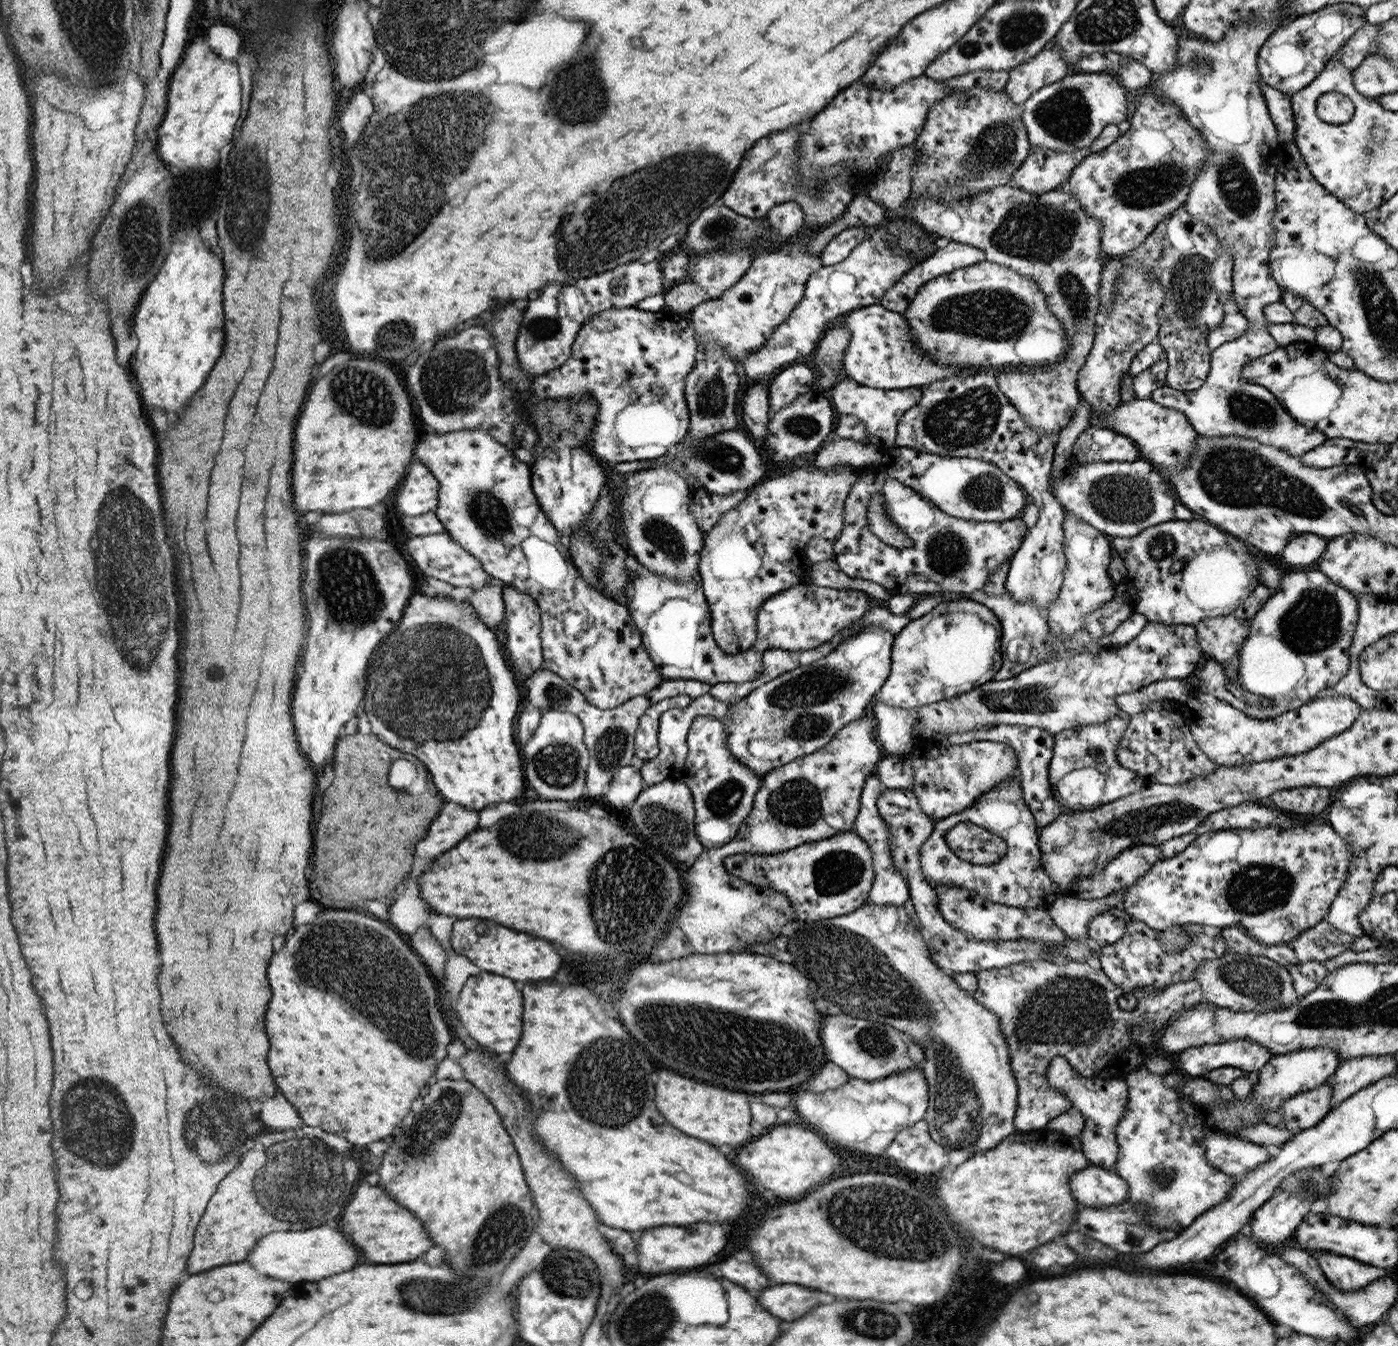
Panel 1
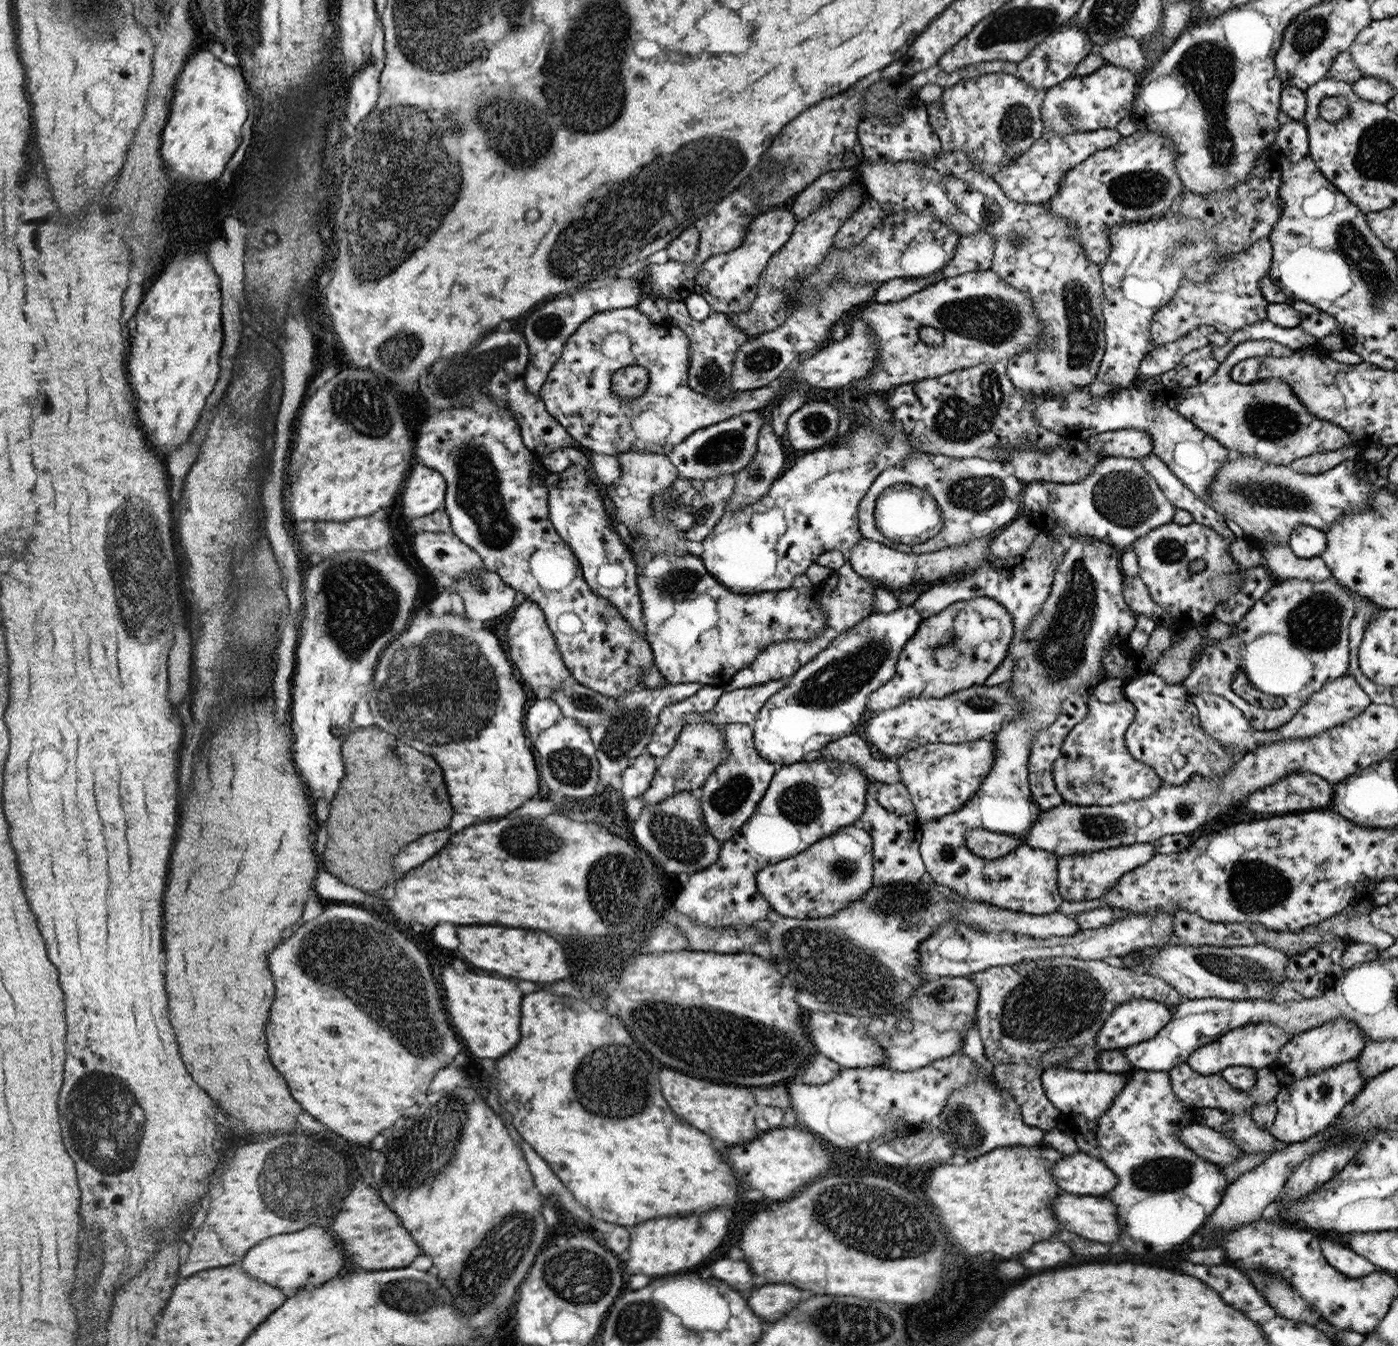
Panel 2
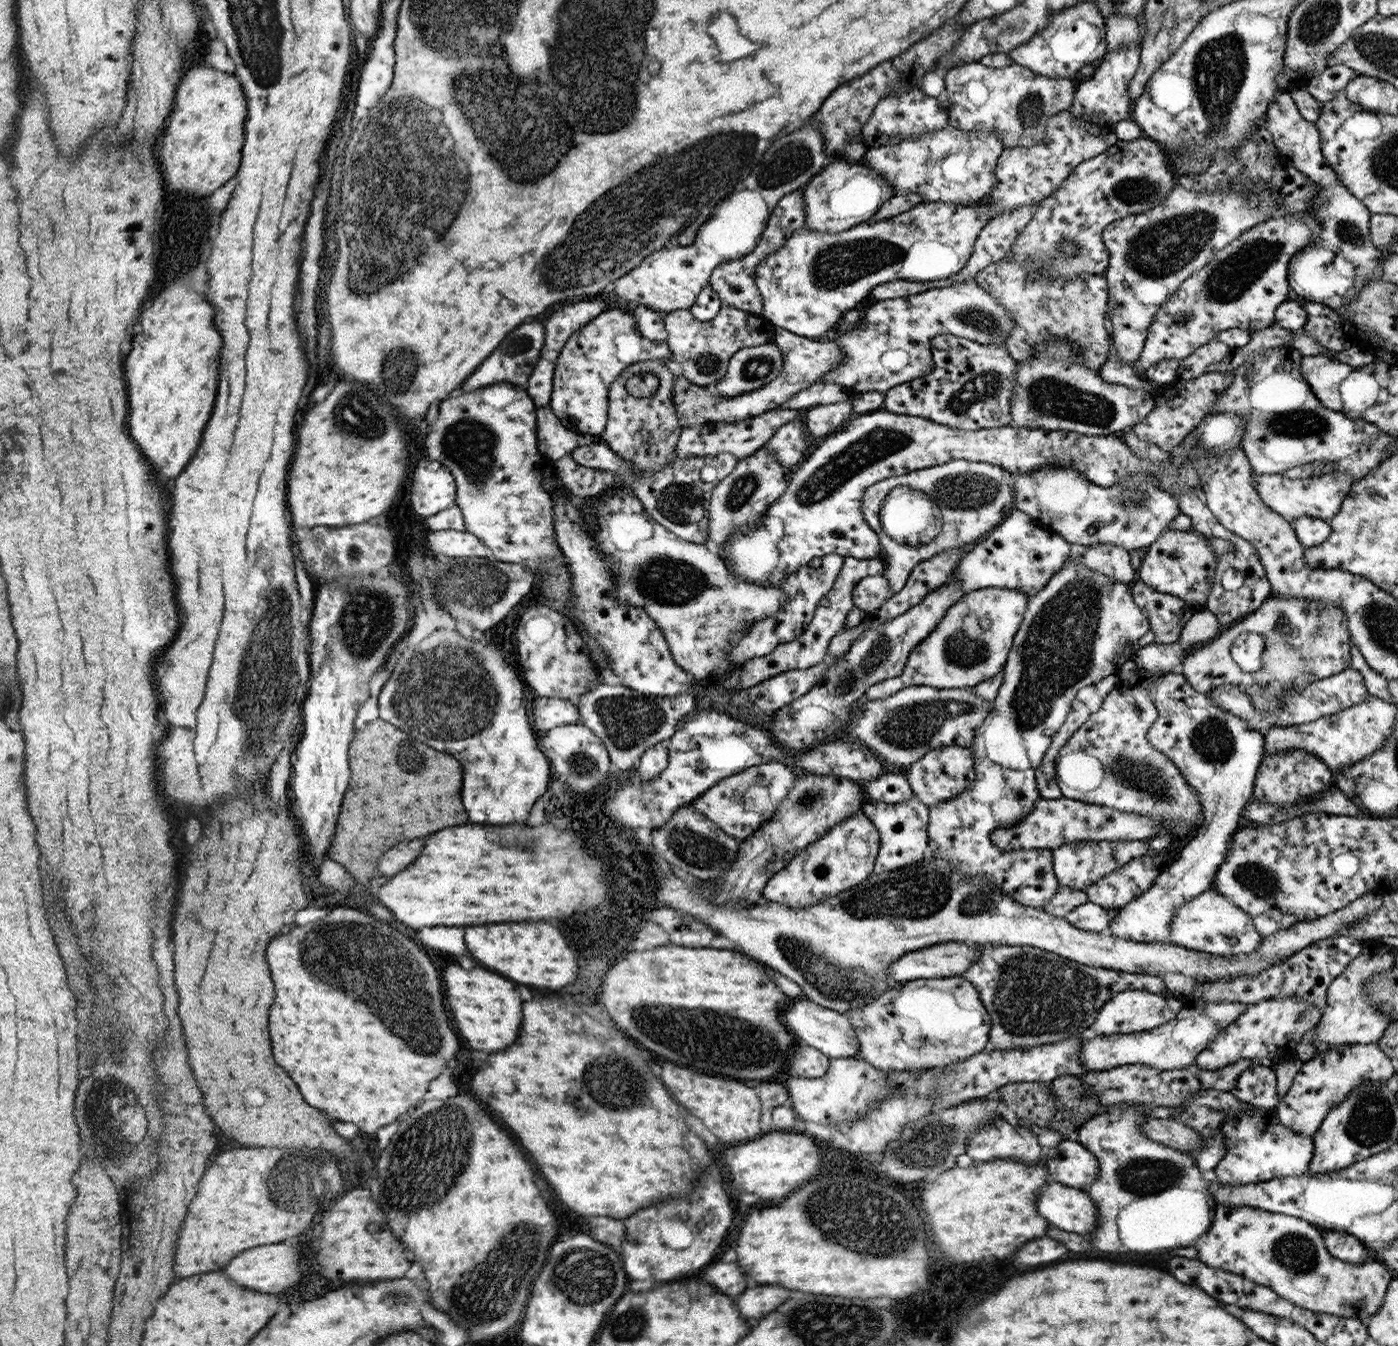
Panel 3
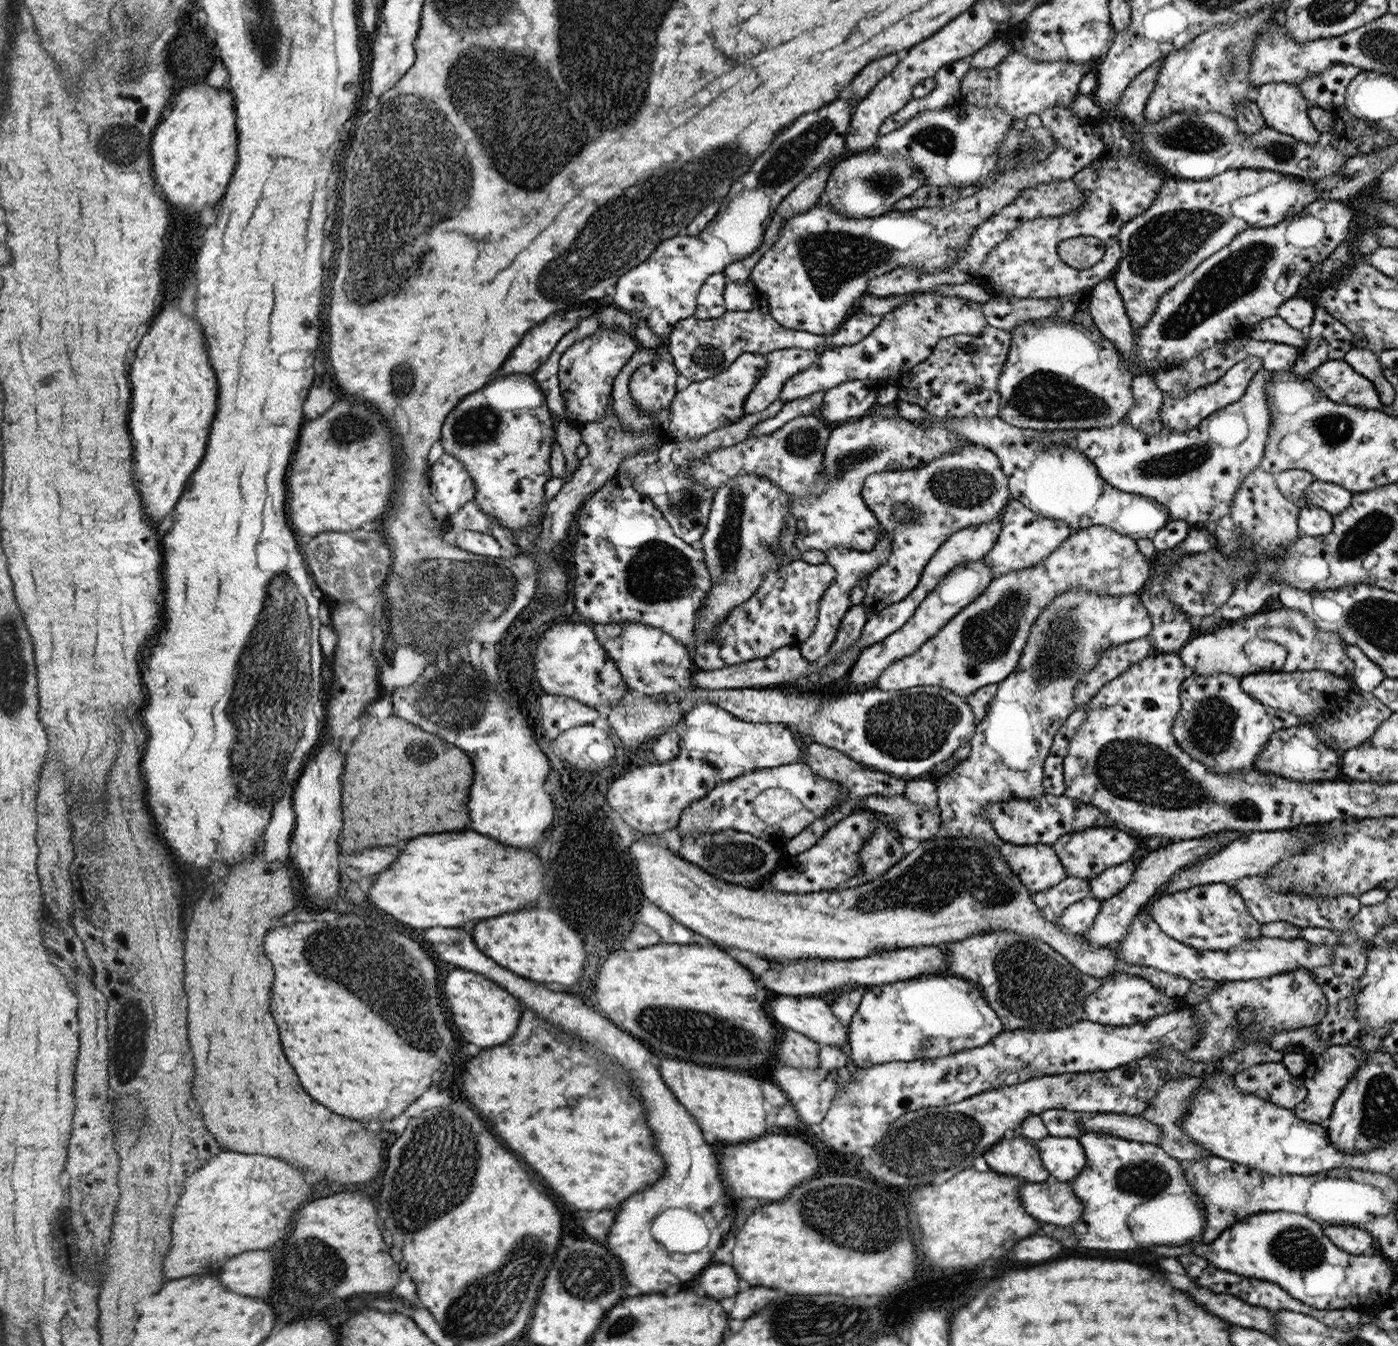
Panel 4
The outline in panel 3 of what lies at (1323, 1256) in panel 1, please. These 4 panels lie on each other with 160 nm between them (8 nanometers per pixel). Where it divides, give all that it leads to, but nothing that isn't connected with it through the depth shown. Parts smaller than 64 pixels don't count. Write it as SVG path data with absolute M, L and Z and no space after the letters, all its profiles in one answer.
M1323 1230L1323 1237L1329 1253L1338 1260L1360 1263L1370 1259L1366 1244L1351 1234Z

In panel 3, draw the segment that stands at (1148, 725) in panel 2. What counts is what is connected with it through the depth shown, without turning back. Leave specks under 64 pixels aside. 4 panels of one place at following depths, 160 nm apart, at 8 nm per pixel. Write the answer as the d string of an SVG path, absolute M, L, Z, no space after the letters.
M1181 672L1166 673L1160 677L1153 684L1153 692L1149 697L1153 698L1158 716L1147 732L1147 741L1156 750L1161 750L1171 758L1187 784L1200 792L1203 820L1174 862L1158 875L1155 883L1144 894L1116 913L1106 932L1116 938L1133 942L1162 943L1170 939L1170 923L1179 907L1211 888L1214 875L1226 858L1231 837L1240 828L1238 826L1240 813L1245 804L1251 800L1258 769L1265 757L1266 735L1254 730L1244 718L1210 702L1209 692L1194 690Z

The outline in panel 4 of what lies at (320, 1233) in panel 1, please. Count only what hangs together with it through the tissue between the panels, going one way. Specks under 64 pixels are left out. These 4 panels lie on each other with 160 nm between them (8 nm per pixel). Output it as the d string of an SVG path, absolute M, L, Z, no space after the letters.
M270 1250L238 1254L222 1268L218 1278L236 1294L264 1298L274 1286L274 1254Z

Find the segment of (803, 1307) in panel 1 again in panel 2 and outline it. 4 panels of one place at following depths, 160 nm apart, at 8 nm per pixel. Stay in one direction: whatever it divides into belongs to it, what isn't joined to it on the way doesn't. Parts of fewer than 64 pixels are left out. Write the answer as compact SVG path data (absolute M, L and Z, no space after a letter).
M766 1284L750 1294L750 1306L766 1320L778 1320L802 1300L802 1290L788 1284Z

